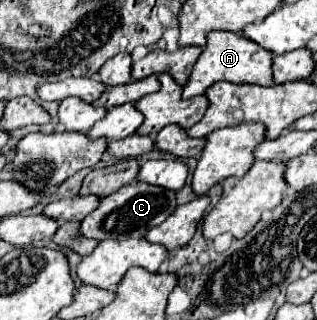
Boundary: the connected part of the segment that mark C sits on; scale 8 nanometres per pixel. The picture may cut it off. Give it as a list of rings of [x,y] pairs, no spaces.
[[[133,182],[133,184],[121,186],[117,192],[105,196],[99,202],[99,206],[89,216],[85,216],[81,220],[79,230],[85,238],[93,238],[93,240],[143,238],[143,234],[149,228],[159,226],[165,218],[169,218],[175,212],[175,208],[177,208],[177,204],[175,204],[175,192],[173,190],[147,186],[145,182]]]

